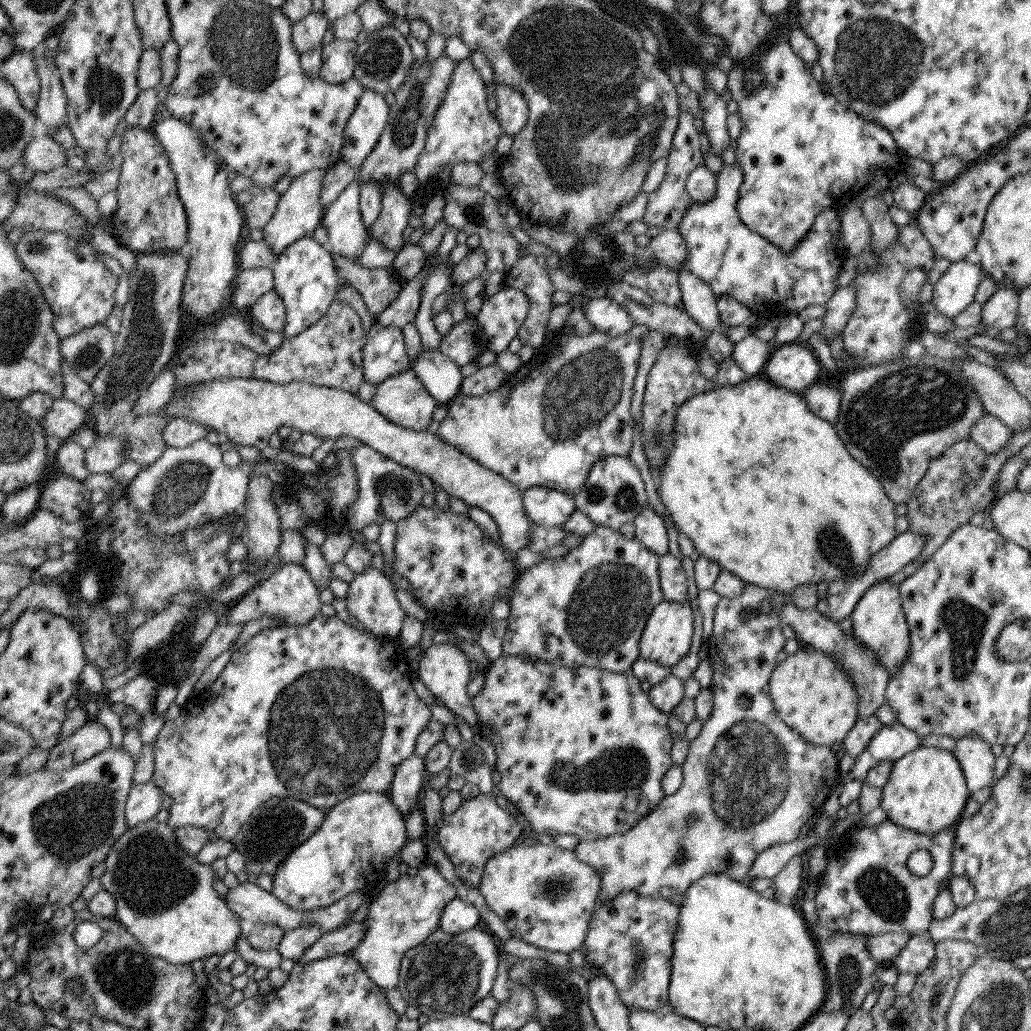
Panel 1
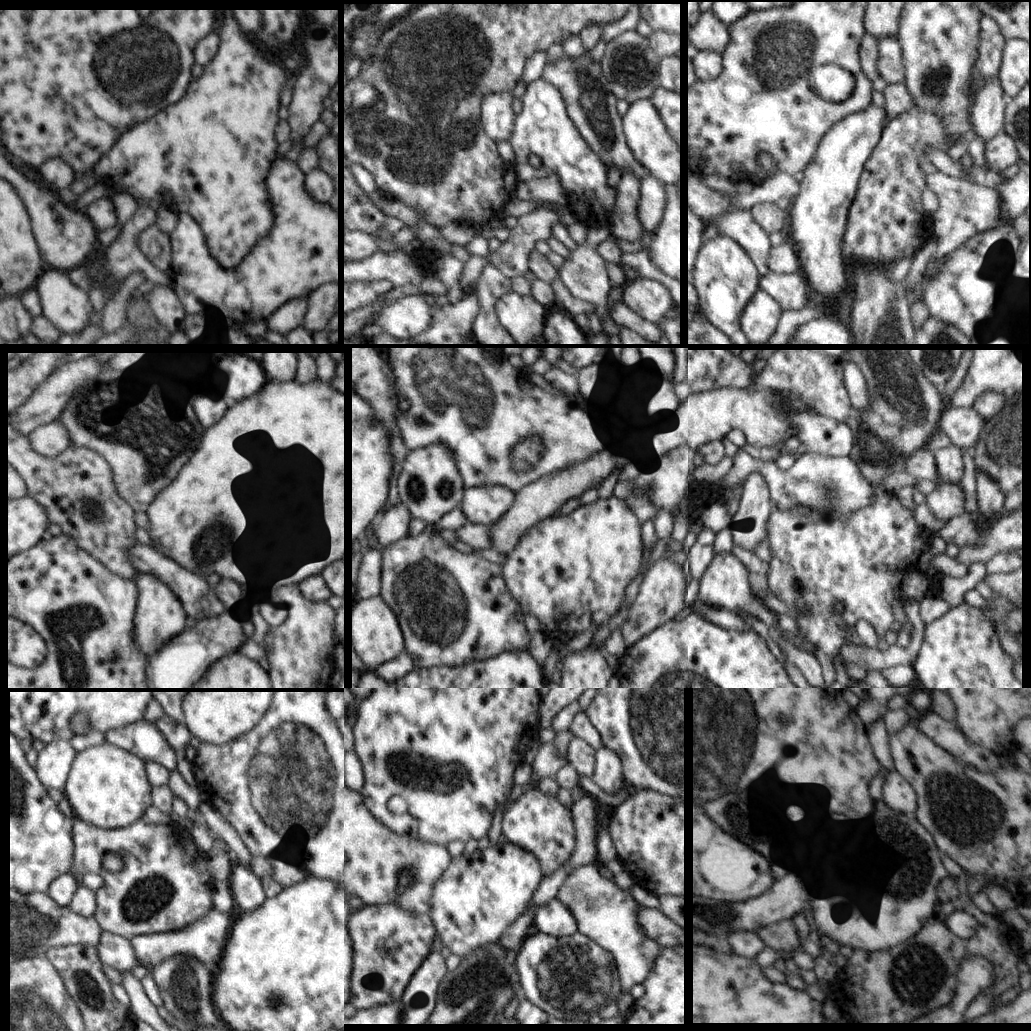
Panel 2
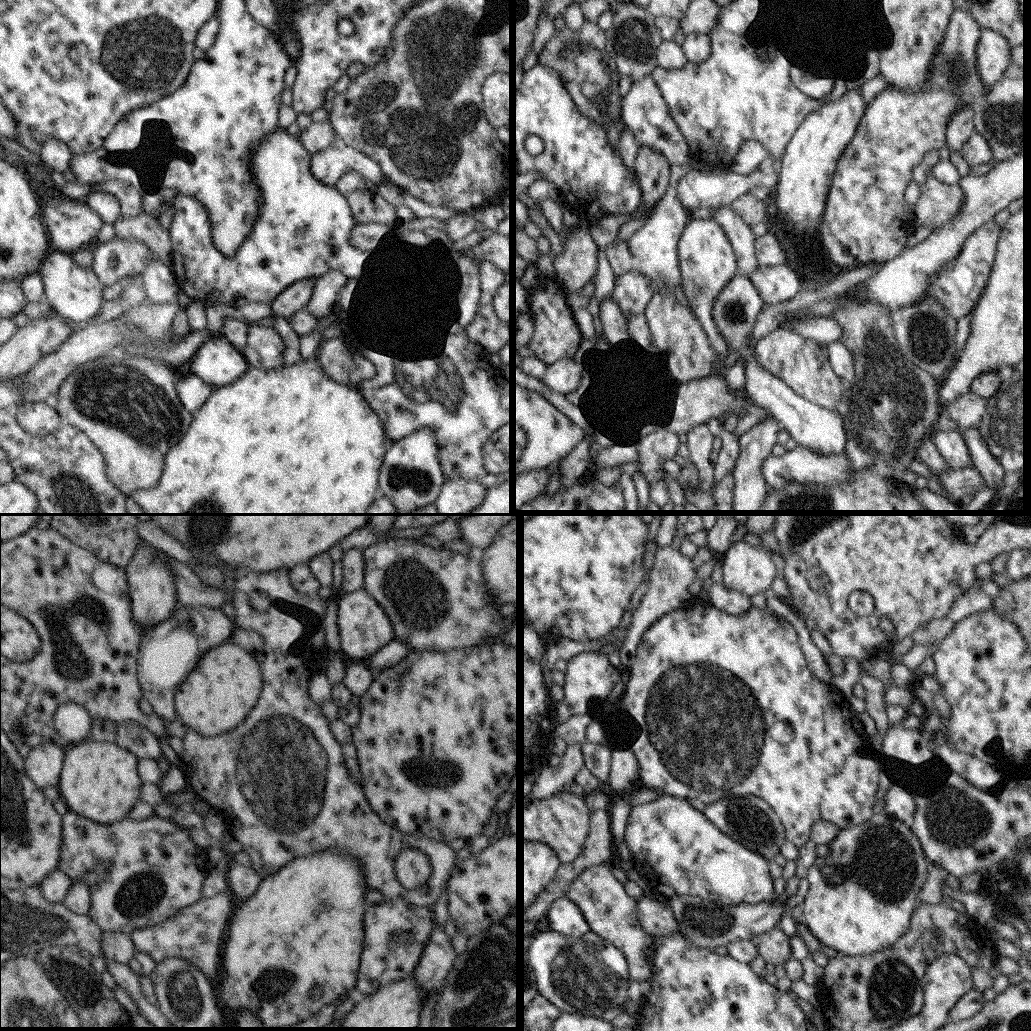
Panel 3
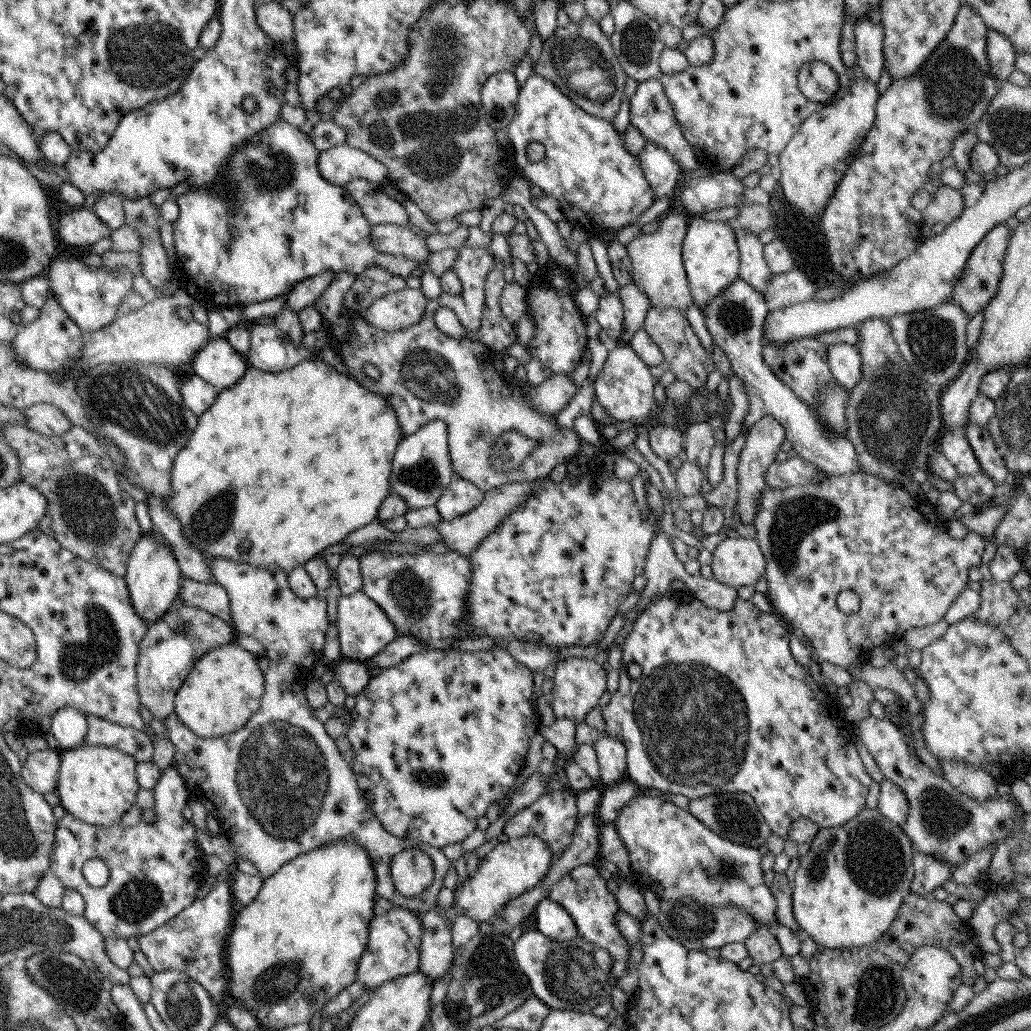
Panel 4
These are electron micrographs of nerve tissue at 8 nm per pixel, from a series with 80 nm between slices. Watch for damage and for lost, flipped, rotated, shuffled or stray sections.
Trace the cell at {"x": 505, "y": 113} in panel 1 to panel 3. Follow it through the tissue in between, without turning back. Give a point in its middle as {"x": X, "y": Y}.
{"x": 499, "y": 93}

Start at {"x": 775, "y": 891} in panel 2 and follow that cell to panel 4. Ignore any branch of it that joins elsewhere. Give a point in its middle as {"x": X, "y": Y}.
{"x": 688, "y": 922}

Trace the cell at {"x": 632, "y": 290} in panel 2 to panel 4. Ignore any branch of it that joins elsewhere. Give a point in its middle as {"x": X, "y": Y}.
{"x": 636, "y": 304}

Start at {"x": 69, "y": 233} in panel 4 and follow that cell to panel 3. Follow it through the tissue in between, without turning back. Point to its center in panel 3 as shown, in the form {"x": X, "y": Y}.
{"x": 71, "y": 224}

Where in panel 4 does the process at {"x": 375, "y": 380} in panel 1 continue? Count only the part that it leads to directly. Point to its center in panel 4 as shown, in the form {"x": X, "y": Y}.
{"x": 610, "y": 316}

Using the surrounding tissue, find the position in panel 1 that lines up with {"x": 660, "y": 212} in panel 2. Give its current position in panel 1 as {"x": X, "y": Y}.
{"x": 364, "y": 202}

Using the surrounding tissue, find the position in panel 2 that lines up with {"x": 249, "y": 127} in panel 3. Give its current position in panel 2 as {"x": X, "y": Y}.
{"x": 242, "y": 138}

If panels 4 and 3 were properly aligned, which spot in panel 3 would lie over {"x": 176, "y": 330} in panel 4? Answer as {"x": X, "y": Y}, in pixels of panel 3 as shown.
{"x": 169, "y": 327}

